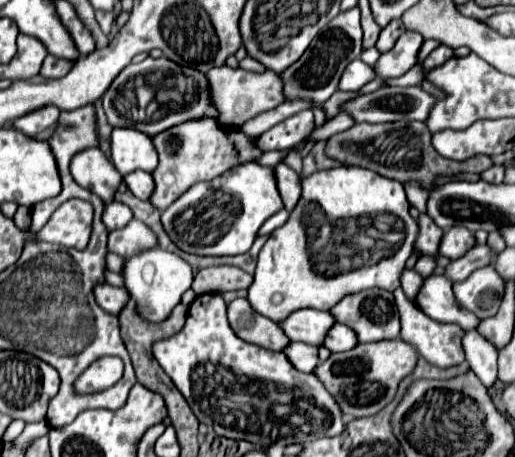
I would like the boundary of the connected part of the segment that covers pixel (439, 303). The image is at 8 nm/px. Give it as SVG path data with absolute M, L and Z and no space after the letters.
M430 274L428 278L424 278L414 302L432 320L452 322L464 330L472 330L480 322L472 312L464 310L456 302L452 292L452 282L448 282L448 278L444 276Z

